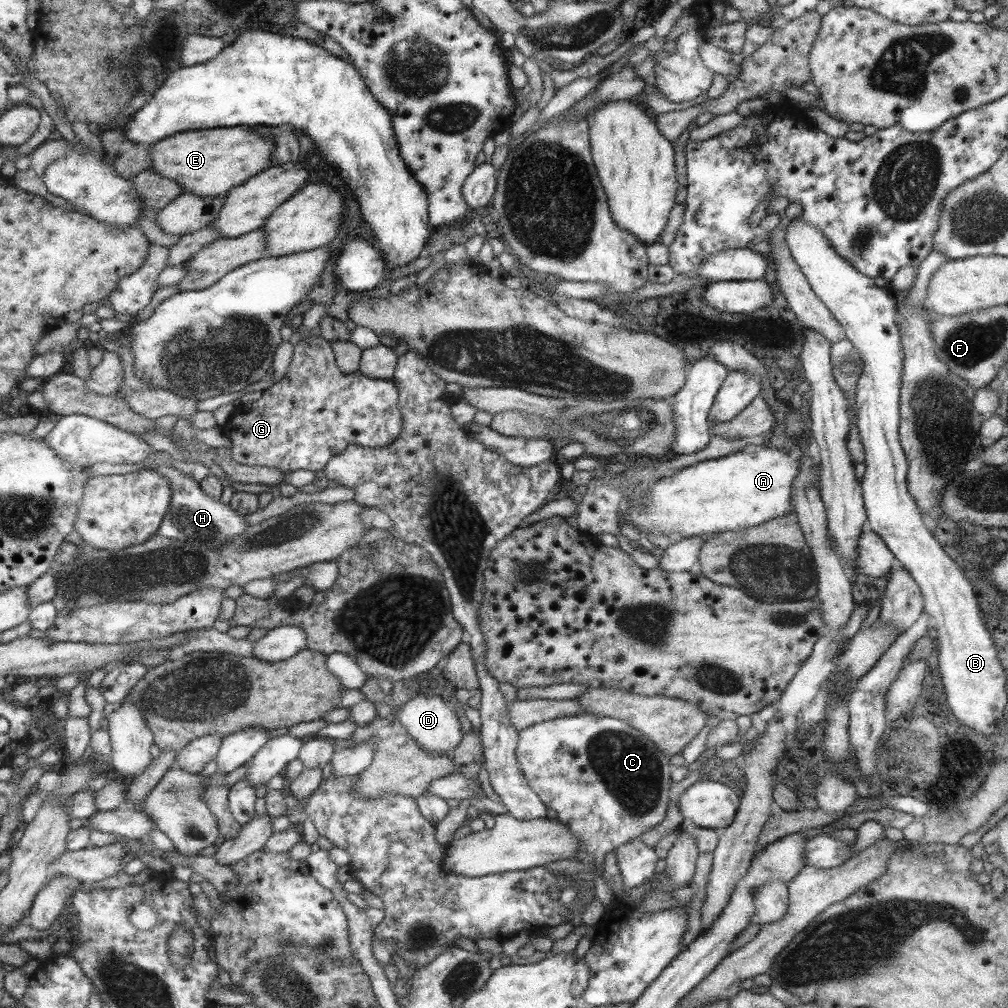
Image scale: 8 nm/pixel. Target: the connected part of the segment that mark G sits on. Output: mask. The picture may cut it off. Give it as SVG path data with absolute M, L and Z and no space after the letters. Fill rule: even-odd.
M311 337L307 340L299 341L294 346L293 355L284 378L279 382L275 382L270 388L261 393L261 397L252 404L241 404L236 406L235 412L230 416L227 423L221 427L221 432L229 438L231 442L230 457L233 462L244 464L247 466L265 466L269 468L277 468L285 473L291 473L295 470L307 470L315 473L324 470L324 466L328 464L336 454L343 453L348 445L357 445L359 447L381 448L393 444L397 437L404 432L401 411L399 410L399 393L397 386L387 379L371 379L366 378L359 372L344 374L336 367L335 354L332 347L323 338Z

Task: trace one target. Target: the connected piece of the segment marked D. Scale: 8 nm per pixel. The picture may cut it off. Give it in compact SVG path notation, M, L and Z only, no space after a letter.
M439 694L415 695L399 708L397 719L407 734L427 751L444 754L448 750L455 749L463 740L461 738L461 724L457 720L457 716L447 708L445 700L441 700Z

